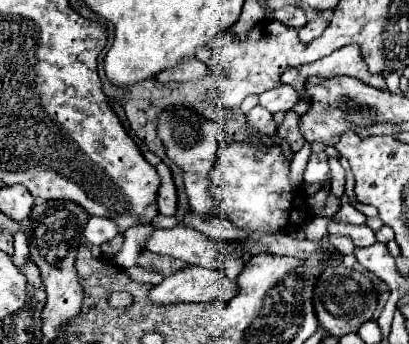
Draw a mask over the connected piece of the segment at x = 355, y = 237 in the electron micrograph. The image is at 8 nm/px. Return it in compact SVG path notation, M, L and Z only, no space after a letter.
M331 224L329 226L329 234L341 234L341 236L349 236L355 246L371 246L377 242L375 232L369 226L353 226L353 224Z

